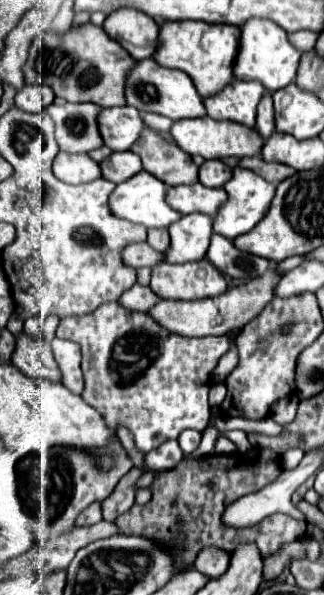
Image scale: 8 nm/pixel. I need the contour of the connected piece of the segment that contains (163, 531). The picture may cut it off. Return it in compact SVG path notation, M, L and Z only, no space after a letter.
M254 448L246 454L210 454L202 458L182 460L174 470L158 472L154 482L150 484L152 498L144 506L132 506L124 512L116 524L122 534L136 534L152 538L172 550L178 572L192 568L196 560L196 552L204 546L220 546L222 550L232 552L240 542L258 544L264 558L274 554L282 544L300 538L306 532L306 524L302 520L294 520L284 514L272 514L264 518L260 524L244 530L232 530L222 524L222 512L234 500L250 494L254 490L262 490L266 484L274 482L280 474L280 456L272 454L272 450Z

